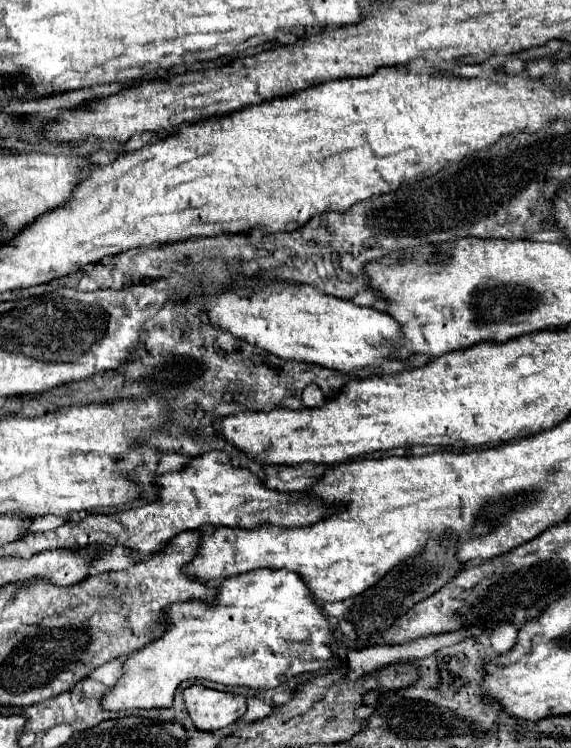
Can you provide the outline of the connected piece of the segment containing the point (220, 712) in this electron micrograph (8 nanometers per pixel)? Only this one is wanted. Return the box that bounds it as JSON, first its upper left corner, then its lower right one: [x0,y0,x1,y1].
[183,685,247,731]

